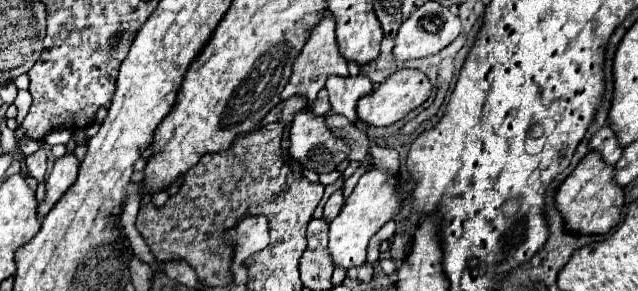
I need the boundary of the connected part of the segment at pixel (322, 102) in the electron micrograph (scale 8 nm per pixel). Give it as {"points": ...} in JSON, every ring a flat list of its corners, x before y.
{"points":[[320,92,320,94,318,94,316,102,312,104,312,110,314,110,314,114,318,114,318,116,326,116,326,114,330,114,330,102,328,102,328,92]]}

